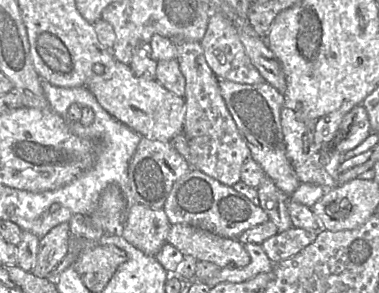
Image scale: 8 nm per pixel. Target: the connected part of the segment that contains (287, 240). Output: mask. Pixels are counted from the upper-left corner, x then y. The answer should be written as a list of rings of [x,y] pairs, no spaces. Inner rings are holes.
[[[294,226],[266,239],[261,245],[269,259],[275,264],[298,254],[315,241],[320,229],[305,230]]]

